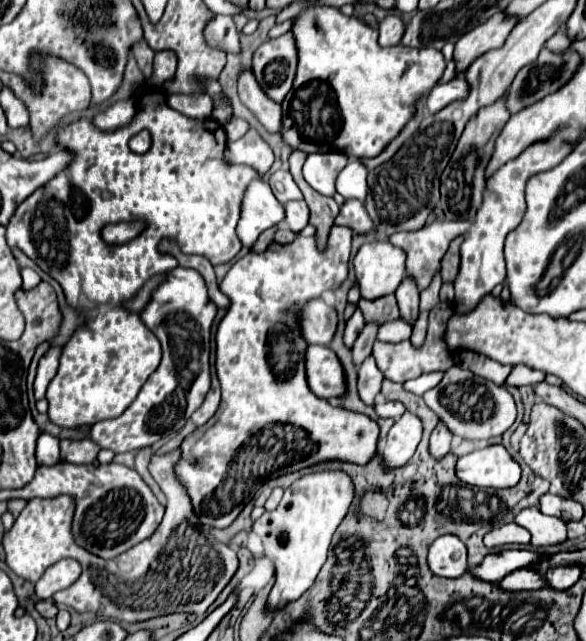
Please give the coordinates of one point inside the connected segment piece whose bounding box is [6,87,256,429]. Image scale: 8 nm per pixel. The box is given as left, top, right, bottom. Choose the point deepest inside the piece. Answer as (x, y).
(183, 189)

